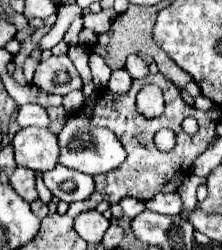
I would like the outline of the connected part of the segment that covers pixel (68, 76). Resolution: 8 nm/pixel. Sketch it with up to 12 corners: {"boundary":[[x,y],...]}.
{"boundary":[[67,54],[39,62],[33,82],[49,94],[81,90]]}

